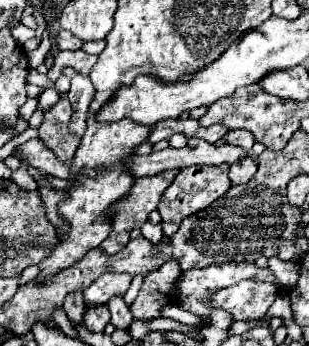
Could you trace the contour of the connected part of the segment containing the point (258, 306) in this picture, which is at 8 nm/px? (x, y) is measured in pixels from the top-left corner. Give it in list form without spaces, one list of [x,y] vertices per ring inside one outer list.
[[[241,281],[233,287],[213,291],[209,299],[213,307],[223,307],[225,311],[233,313],[237,321],[241,321],[241,319],[261,319],[277,295],[279,295],[277,285]]]

